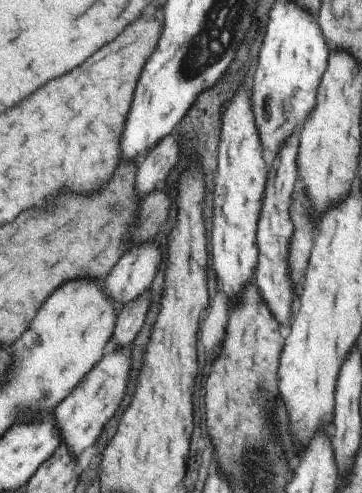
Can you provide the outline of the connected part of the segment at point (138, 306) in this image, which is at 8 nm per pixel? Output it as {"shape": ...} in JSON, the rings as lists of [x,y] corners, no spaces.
{"shape":[[[145,290],[141,296],[127,302],[115,314],[115,330],[113,330],[113,338],[109,338],[108,348],[111,342],[115,346],[125,346],[135,338],[135,334],[141,330],[141,324],[143,324],[139,316],[147,314],[149,302],[151,302],[151,294],[149,294],[149,290]]]}

